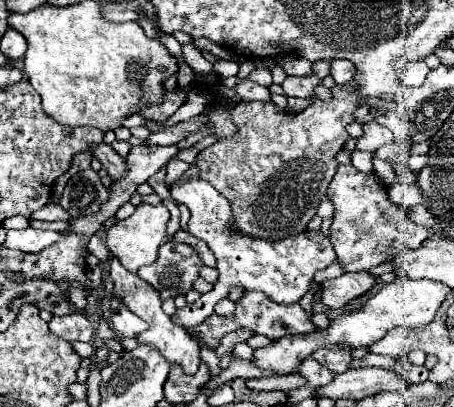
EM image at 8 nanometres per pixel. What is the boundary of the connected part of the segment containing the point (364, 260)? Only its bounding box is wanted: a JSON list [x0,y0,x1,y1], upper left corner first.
[327,165,429,271]

